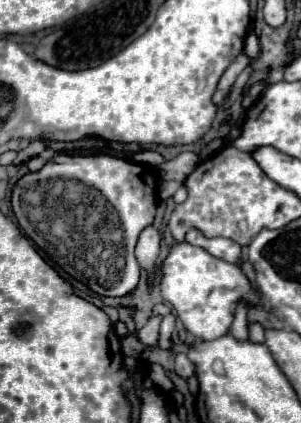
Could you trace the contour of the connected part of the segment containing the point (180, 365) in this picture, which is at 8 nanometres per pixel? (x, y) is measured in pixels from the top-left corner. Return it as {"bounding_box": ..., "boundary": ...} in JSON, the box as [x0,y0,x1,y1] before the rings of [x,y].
{"bounding_box":[175,353,193,379],"boundary":[[[179,353],[179,355],[175,357],[175,373],[177,373],[179,377],[183,377],[183,379],[187,379],[187,377],[193,375],[193,365],[191,365],[191,361],[187,359],[185,353]]]}

